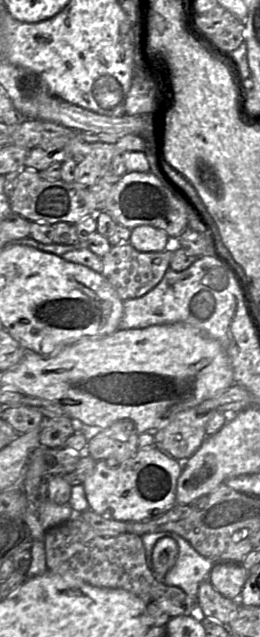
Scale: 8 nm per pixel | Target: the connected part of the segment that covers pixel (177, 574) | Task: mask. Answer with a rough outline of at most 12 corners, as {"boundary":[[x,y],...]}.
{"boundary":[[180,535],[141,536],[150,568],[153,548],[163,537],[178,546],[177,560],[163,578],[167,586],[197,599],[200,584],[216,563]]}

